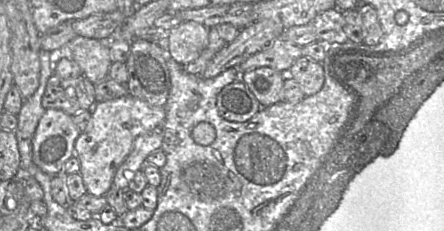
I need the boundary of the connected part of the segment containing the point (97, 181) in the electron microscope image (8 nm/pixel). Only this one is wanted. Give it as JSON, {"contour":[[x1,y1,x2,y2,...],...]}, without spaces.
{"contour":[[129,94,96,103,86,130,75,141,74,155,80,161,80,174,88,194,105,196,113,184,115,173,132,151,135,140,156,128,165,120,165,109,153,106]]}

